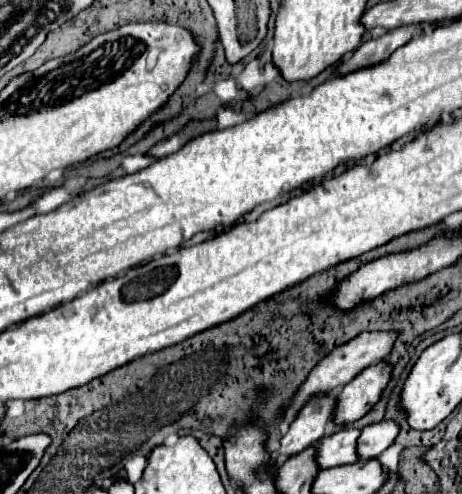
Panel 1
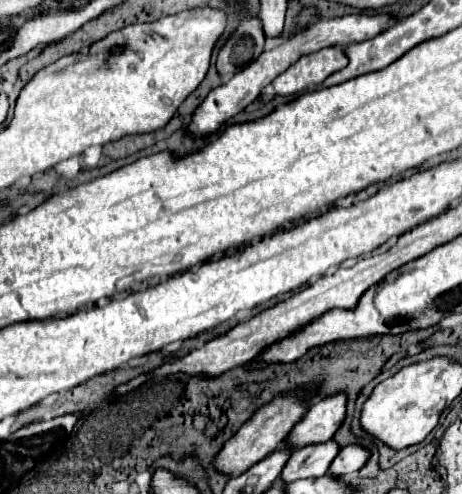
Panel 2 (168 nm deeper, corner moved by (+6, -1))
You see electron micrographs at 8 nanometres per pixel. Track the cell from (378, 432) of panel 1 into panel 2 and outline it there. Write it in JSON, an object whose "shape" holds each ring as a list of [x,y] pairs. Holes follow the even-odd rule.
{"shape":[[[347,445],[333,459],[333,463],[329,467],[329,473],[333,477],[351,475],[351,473],[359,471],[367,463],[367,459],[369,459],[369,451],[367,449],[363,449],[361,445]]]}

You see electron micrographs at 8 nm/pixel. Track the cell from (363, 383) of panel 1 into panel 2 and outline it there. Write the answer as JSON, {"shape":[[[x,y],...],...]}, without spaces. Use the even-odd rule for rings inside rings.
{"shape":[[[343,393],[315,401],[287,435],[287,447],[297,449],[329,441],[345,419],[345,401],[347,397]]]}

